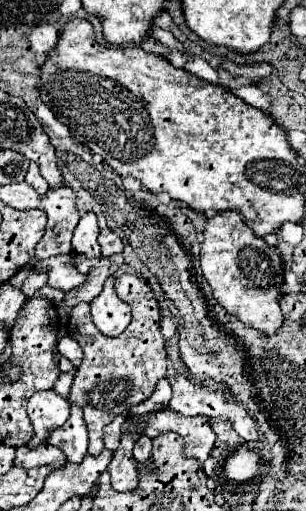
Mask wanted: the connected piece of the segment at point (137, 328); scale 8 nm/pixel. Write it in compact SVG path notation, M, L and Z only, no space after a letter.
M123 273L121 279L121 295L137 297L133 307L133 319L129 327L119 337L101 335L91 323L89 305L77 305L69 315L69 335L77 337L85 357L77 367L71 397L69 401L77 403L83 409L83 419L89 431L89 455L99 455L103 447L103 429L117 417L129 411L133 405L143 403L151 397L157 381L167 373L167 351L165 339L161 335L161 307L151 291L149 283L137 275Z

